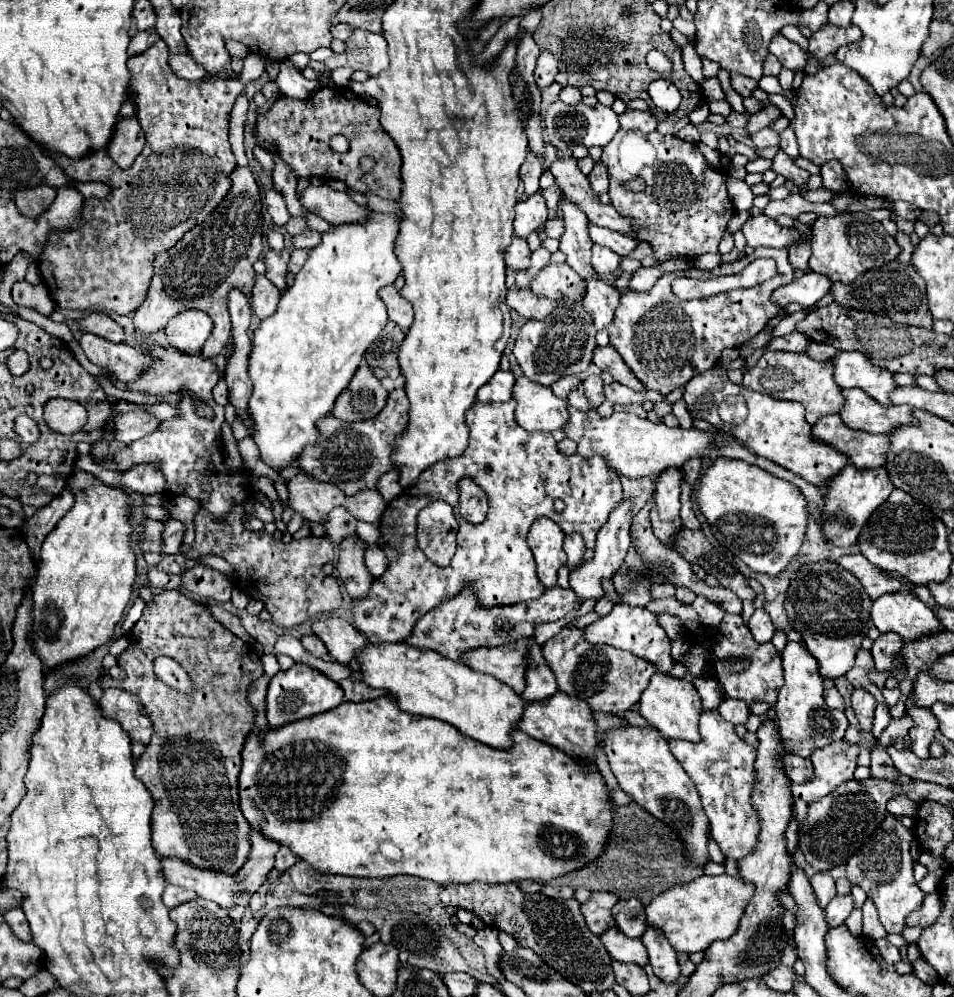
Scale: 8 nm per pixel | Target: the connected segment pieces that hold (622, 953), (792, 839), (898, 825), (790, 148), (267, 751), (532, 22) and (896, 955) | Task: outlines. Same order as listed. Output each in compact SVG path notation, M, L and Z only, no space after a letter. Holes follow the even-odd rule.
M610 928L604 934L600 934L600 942L608 950L610 958L616 962L638 964L638 966L648 964L648 954L640 938L628 938L618 928Z
M792 808L792 818L790 818L790 824L786 828L786 852L790 858L794 858L794 852L796 852L796 846L798 846L798 820L796 820L796 812Z
M886 812L886 818L880 822L880 826L874 830L874 834L862 844L862 848L848 860L846 864L846 878L852 886L860 886L874 902L878 910L878 918L886 932L902 932L902 926L906 926L906 916L922 906L924 894L918 888L918 882L912 874L912 856L910 856L910 844L914 840L914 834L890 812Z
M788 127L780 133L780 145L790 158L795 159L800 156L797 139L792 128Z
M380 696L376 700L352 704L342 702L338 708L286 724L278 730L266 732L264 738L258 734L250 734L246 746L242 750L242 772L240 772L240 808L250 826L262 826L262 832L276 842L290 846L294 854L302 860L308 860L314 870L322 874L344 874L344 876L364 876L364 878L386 878L396 874L410 874L418 878L426 878L438 884L470 884L470 882L486 882L486 884L508 884L508 882L522 882L522 880L536 880L546 882L560 876L566 876L574 870L580 870L592 862L596 862L602 852L606 850L606 840L614 826L614 804L598 766L580 762L566 752L530 738L520 730L512 730L512 746L508 750L490 748L478 740L464 736L456 726L426 718L426 716L412 716L400 712L394 698ZM380 842L394 842L404 858L400 862L390 860L380 854Z
M534 8L534 10L530 10L530 12L523 17L519 25L519 32L527 31L533 35L541 19L542 8Z
M882 938L882 940L874 940L874 944L878 946L882 958L884 958L888 964L898 964L898 962L900 962L900 952L898 952L898 948L892 946L886 938Z

